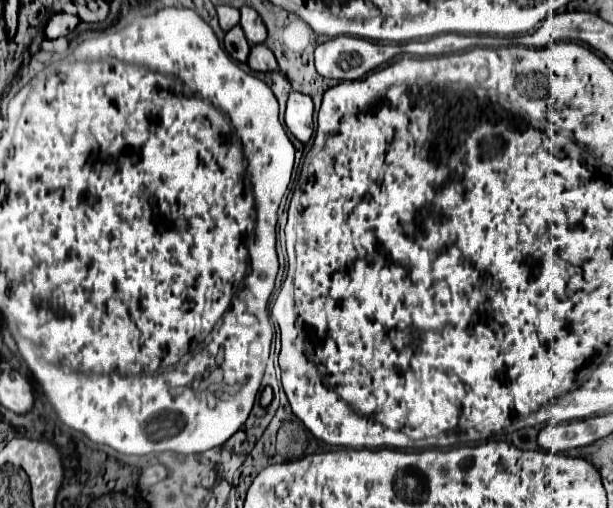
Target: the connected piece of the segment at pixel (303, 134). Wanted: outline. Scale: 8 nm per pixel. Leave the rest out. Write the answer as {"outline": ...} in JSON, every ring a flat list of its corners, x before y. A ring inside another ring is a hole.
{"outline":[[291,91,285,109,285,125,301,141,307,143,313,135,313,101,309,95]]}

